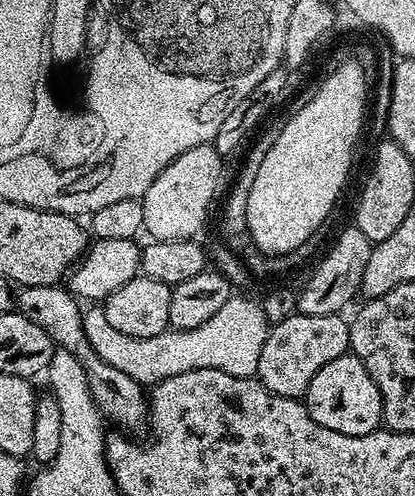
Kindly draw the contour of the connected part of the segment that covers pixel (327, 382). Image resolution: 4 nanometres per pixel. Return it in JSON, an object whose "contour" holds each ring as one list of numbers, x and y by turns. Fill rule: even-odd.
{"contour":[[352,352,331,360,331,364,323,364,323,368,315,372,315,380,311,380,307,392,303,395,303,401,311,420,315,420,315,424,323,424,323,428,331,428,331,432,343,432,347,436,363,436,378,429,383,422,379,388,375,380,371,380,371,372,367,372,363,360,359,360]]}

